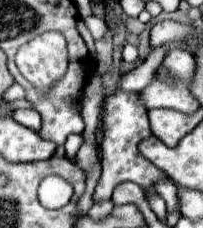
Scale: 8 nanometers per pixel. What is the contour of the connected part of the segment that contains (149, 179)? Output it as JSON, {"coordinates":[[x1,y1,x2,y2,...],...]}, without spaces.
{"coordinates":[[116,89,114,93,106,95,104,107,102,107,102,143,100,143,104,151,104,161,102,161,104,171,96,185,96,193,94,193,96,201,108,199,114,191,114,185,122,181,134,181,142,189,152,189,160,181,172,181,138,151,140,141,148,137,152,137,152,129,148,123,148,111,140,107,140,95,122,91,122,89]]}

